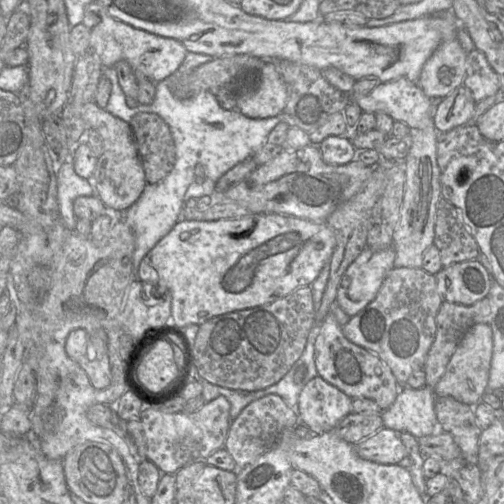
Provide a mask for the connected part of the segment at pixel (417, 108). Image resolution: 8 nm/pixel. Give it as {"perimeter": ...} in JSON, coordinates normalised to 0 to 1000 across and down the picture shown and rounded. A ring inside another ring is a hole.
{"perimeter":[[[788,155],[750,165],[724,190],[696,190],[720,222],[760,222],[782,240],[804,244],[813,256],[861,248],[859,198],[843,188],[827,163]]]}

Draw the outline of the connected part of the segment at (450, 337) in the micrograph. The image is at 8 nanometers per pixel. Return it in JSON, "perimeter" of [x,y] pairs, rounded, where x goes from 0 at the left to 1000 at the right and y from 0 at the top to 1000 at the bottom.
{"perimeter":[[[962,589],[938,605],[917,605],[879,597],[865,627],[865,665],[851,692],[839,732],[845,740],[845,766],[857,772],[885,736],[885,728],[923,661],[942,643],[974,639],[974,601]]]}

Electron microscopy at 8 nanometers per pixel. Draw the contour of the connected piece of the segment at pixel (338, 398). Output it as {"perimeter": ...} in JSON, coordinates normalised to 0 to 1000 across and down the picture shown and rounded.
{"perimeter":[[[631,744],[599,772],[587,819],[593,837],[617,861],[655,859],[683,827],[698,819],[698,794]]]}

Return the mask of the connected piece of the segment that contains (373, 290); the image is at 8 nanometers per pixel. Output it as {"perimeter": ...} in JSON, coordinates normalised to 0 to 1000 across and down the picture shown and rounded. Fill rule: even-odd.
{"perimeter":[[[780,488],[758,496],[726,490],[681,544],[667,585],[667,601],[694,629],[738,599],[766,550],[782,532]]]}

